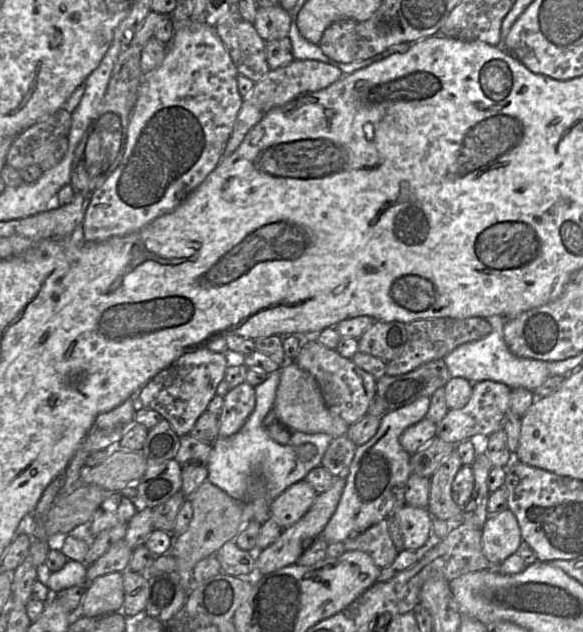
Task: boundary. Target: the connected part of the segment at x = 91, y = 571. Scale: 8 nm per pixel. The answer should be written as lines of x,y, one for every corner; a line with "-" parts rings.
124,539
113,544
96,562
87,566
87,584
99,576
126,571
133,551

